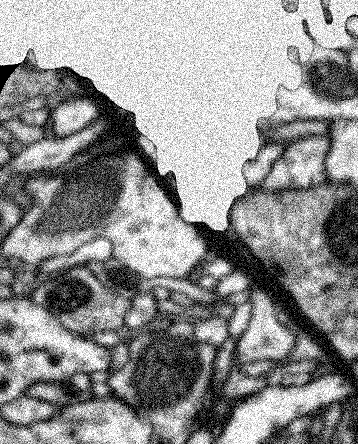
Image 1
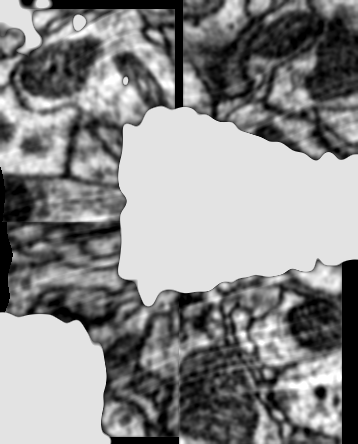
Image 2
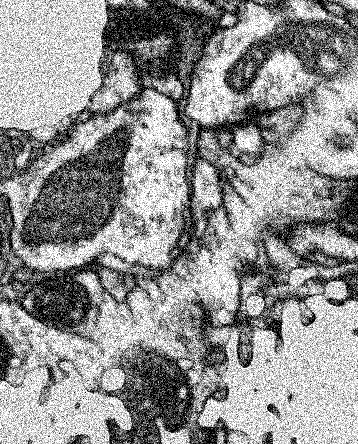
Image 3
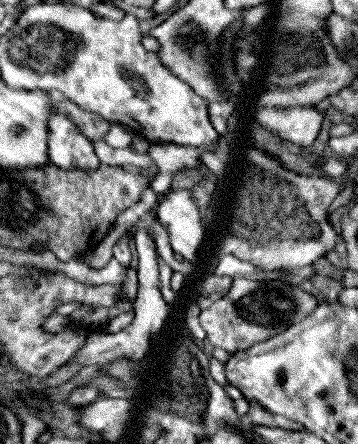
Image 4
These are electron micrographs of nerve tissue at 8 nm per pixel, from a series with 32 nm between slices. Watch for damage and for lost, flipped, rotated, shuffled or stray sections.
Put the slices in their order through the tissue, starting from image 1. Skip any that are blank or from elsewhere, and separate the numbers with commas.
1, 4, 2, 3

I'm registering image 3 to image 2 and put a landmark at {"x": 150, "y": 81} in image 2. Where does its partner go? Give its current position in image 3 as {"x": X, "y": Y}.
{"x": 242, "y": 64}

